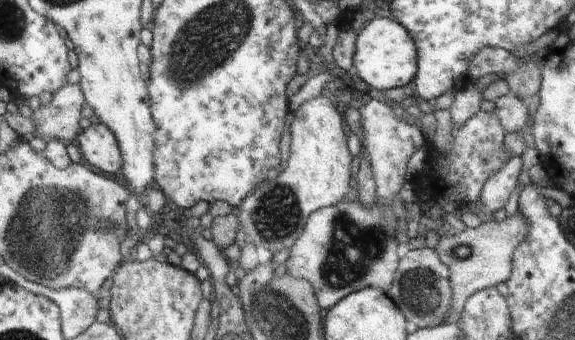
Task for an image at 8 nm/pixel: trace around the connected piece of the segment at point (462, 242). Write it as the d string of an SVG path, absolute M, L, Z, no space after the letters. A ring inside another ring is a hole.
M519 208L510 218L502 215L498 220L483 222L477 227L463 227L456 235L440 232L440 240L434 250L439 253L440 260L451 269L450 281L454 289L451 314L442 324L460 321L467 300L476 291L496 287L510 278L511 260L514 258L516 247L526 240L528 227L523 211Z

